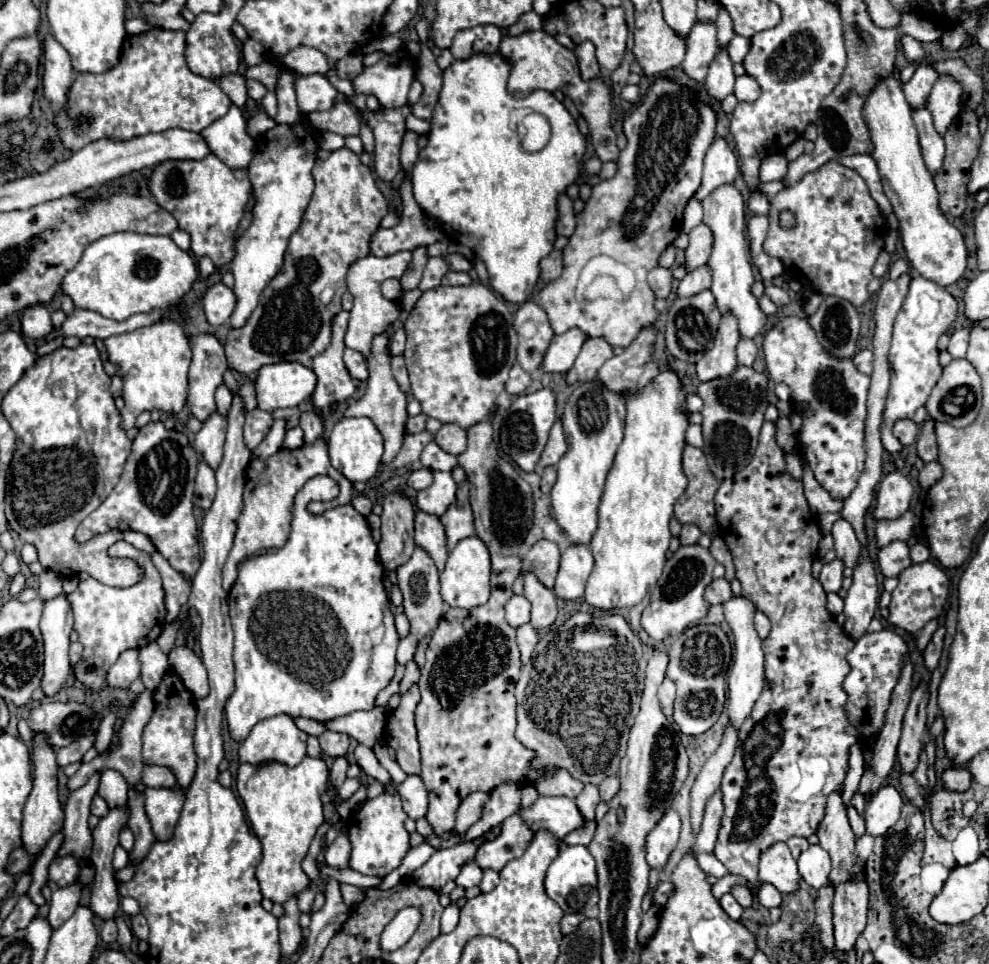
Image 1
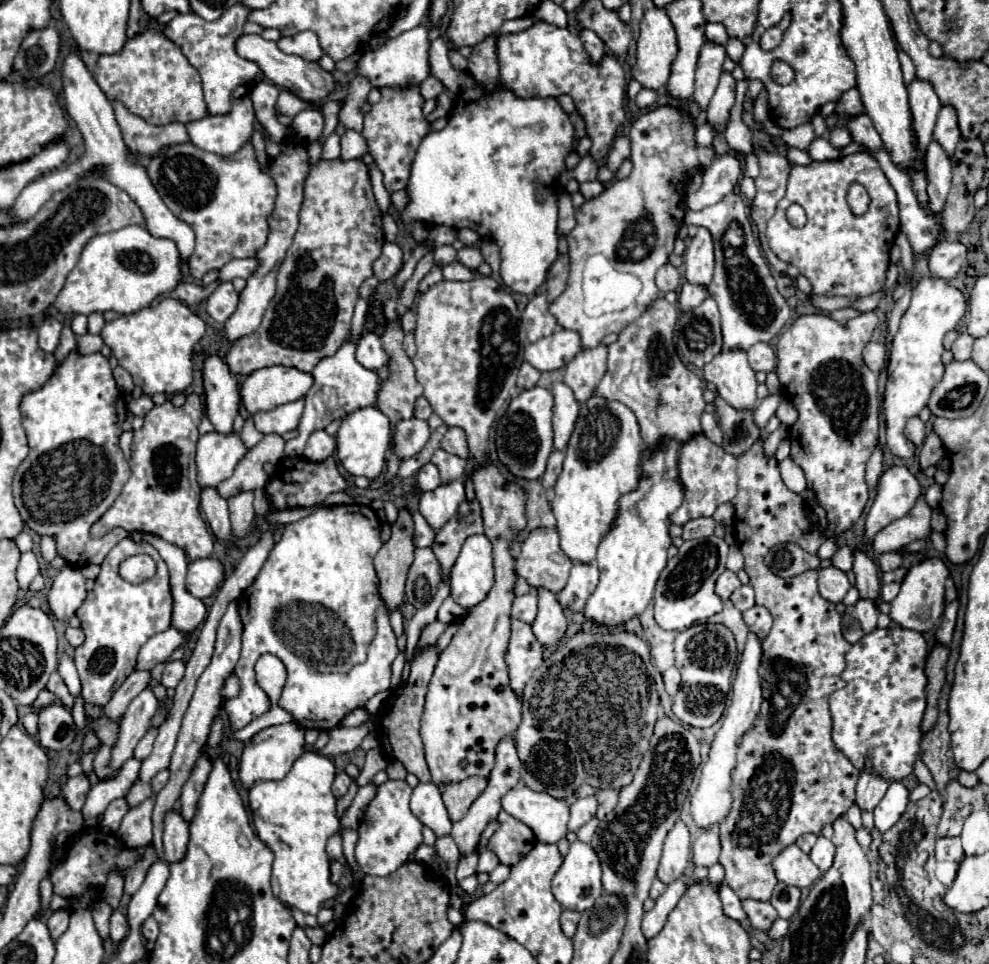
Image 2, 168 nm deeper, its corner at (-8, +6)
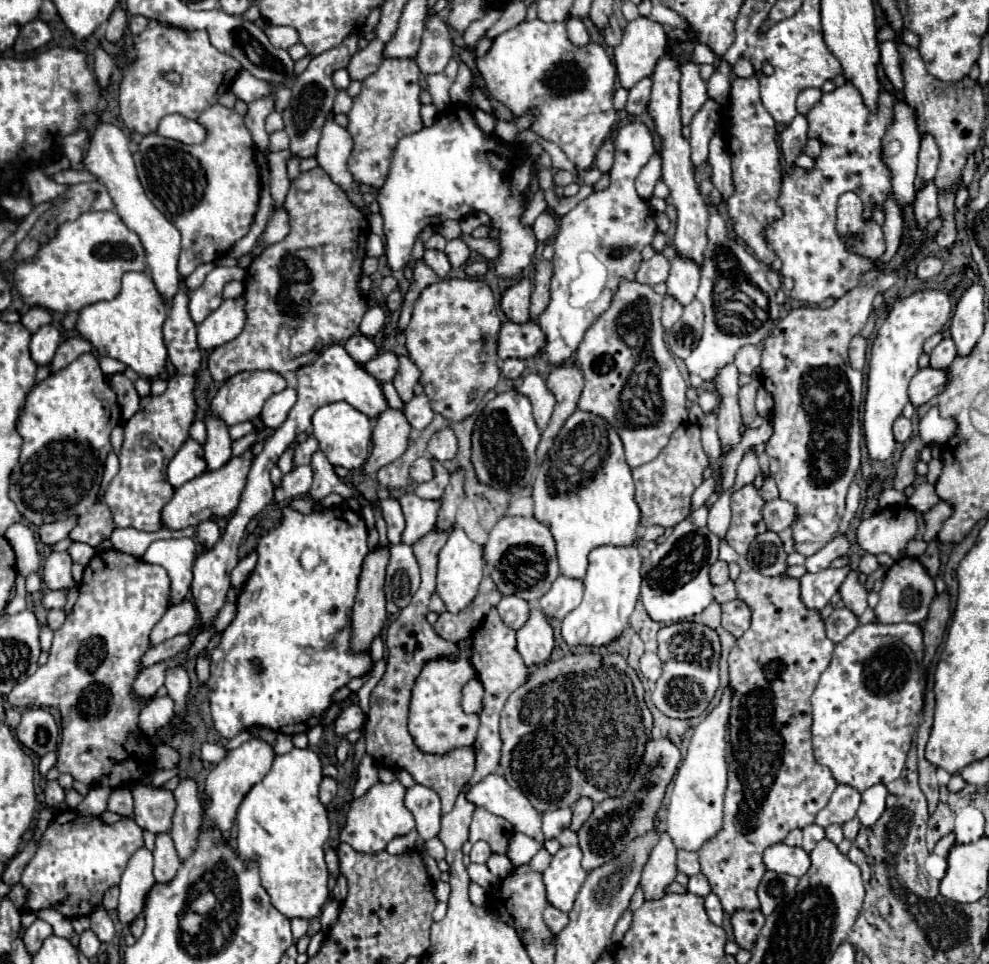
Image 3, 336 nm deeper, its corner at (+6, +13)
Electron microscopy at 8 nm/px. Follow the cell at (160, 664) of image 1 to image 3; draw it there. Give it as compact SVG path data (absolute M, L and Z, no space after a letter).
M172 666L166 670L166 680L164 680L164 686L168 688L168 696L174 700L176 704L176 712L182 712L184 708L184 702L186 702L186 696L188 696L188 690L190 690L190 680L188 680L188 674L182 666Z

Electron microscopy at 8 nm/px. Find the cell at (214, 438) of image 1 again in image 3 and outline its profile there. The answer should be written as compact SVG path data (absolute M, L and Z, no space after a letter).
M188 438L182 444L182 448L178 450L178 454L170 460L166 476L174 488L180 488L188 480L204 474L206 468L208 466L204 460L204 446L192 438Z

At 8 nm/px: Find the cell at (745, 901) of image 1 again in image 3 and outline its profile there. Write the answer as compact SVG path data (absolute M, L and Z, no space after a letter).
M736 910L732 914L732 926L734 926L736 944L740 948L752 948L758 932L764 926L764 914L760 910L752 910L752 912Z

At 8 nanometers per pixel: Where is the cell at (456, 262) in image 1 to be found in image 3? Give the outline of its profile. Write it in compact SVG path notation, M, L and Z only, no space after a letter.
M460 238L450 240L450 242L446 244L446 250L444 250L444 252L446 252L446 256L448 256L452 268L460 268L460 266L464 266L464 264L468 262L468 256L470 256L468 246L466 246Z

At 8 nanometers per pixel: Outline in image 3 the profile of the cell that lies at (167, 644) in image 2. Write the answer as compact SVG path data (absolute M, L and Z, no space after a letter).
M182 602L178 606L170 606L160 622L150 632L150 646L158 646L164 640L170 640L178 634L188 634L192 626L198 622L198 612L192 602Z

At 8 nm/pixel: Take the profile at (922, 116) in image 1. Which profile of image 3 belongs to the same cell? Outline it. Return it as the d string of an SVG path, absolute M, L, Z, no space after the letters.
M928 182L924 188L918 190L916 194L916 202L914 202L914 208L916 208L916 218L918 218L918 224L924 228L928 220L932 218L938 218L938 202L936 202L936 196L938 196L938 188L934 182Z

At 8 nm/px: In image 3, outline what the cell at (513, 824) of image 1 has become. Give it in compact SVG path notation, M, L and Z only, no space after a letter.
M476 808L470 824L470 842L484 840L492 848L494 854L506 854L508 842L514 834L514 828L508 820L494 816L484 808Z

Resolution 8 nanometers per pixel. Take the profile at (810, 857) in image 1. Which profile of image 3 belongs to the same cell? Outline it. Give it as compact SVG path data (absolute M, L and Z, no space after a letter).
M810 824L810 826L806 826L804 830L804 842L802 842L802 848L804 848L804 852L812 852L814 850L814 846L824 838L824 828L820 828L820 826L816 826L816 824Z

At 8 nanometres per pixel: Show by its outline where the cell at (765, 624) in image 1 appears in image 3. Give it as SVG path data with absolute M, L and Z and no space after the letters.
M730 600L722 604L722 626L734 638L740 638L750 628L750 616L750 608L742 600Z

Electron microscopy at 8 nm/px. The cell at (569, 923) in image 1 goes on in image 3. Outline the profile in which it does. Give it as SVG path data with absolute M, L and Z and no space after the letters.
M546 906L546 910L544 910L544 922L546 922L546 926L554 934L558 934L568 924L568 914L562 912L562 910L558 910L558 908L554 908L554 906Z

